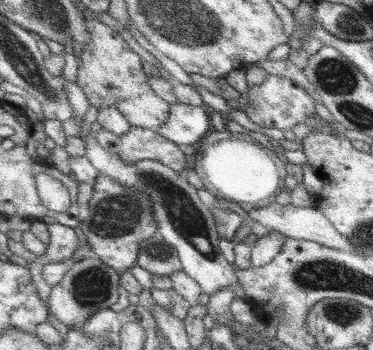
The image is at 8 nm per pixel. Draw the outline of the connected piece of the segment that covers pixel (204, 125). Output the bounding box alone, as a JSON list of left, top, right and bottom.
[157,102,211,148]

